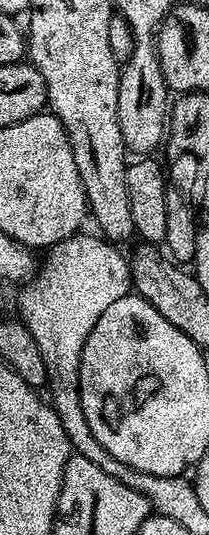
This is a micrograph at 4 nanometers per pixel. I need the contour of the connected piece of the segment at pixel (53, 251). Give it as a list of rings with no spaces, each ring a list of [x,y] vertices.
[[[79,232],[72,238],[65,238],[63,242],[57,242],[49,247],[46,263],[37,267],[33,278],[29,279],[21,287],[22,295],[18,298],[18,306],[22,309],[20,321],[26,325],[28,332],[32,334],[36,344],[39,345],[40,356],[47,370],[47,383],[49,401],[52,403],[56,416],[64,428],[64,432],[70,441],[70,448],[74,454],[84,456],[84,460],[92,460],[96,468],[104,468],[113,471],[116,463],[114,457],[92,436],[92,428],[88,428],[88,416],[84,416],[84,408],[80,400],[80,356],[84,352],[84,340],[96,328],[96,320],[100,320],[100,315],[115,300],[120,300],[126,294],[131,293],[132,279],[130,276],[130,263],[127,255],[122,255],[117,245],[113,242],[107,242],[101,236]]]

